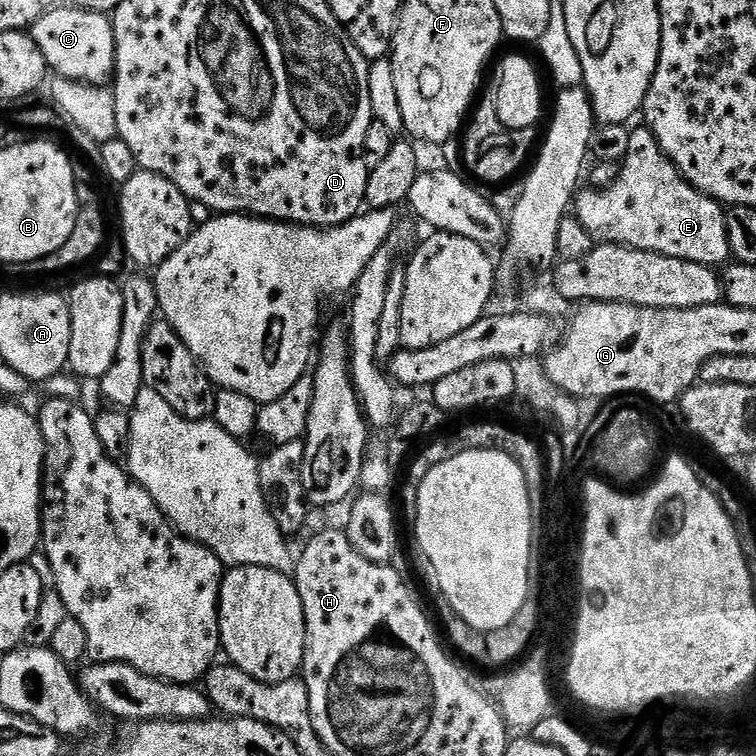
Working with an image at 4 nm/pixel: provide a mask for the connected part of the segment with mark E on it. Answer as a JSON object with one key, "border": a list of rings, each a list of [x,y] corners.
{"border":[[[646,126],[639,127],[632,128],[630,150],[622,161],[620,177],[603,190],[581,191],[574,200],[574,215],[580,219],[593,241],[602,244],[624,244],[628,248],[709,266],[727,265],[732,251],[726,234],[725,205],[705,192],[699,192],[689,180],[685,180],[656,141],[655,134]]]}

